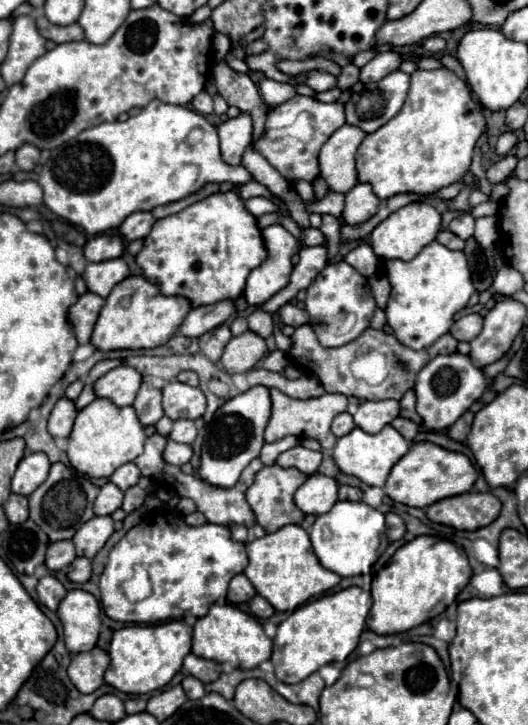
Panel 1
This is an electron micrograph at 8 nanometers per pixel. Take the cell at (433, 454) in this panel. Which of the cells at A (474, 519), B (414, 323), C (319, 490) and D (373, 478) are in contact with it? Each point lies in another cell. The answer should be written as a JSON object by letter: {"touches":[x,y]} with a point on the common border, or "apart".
{"A":{"touches":[447,497]},"B":"apart","C":"apart","D":{"touches":[394,464]}}

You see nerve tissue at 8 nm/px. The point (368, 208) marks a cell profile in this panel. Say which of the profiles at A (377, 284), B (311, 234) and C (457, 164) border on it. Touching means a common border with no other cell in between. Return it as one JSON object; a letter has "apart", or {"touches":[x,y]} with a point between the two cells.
{"A":"apart","B":"apart","C":{"touches":[372,189]}}

